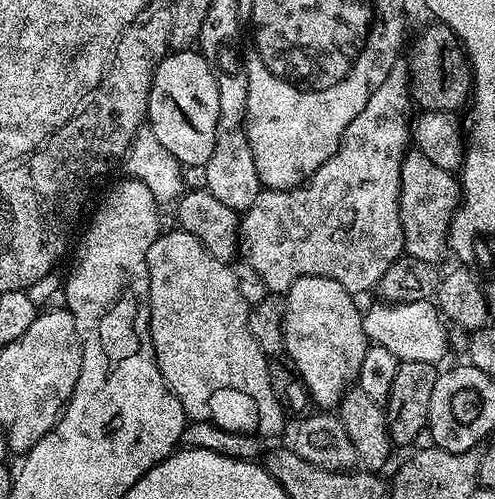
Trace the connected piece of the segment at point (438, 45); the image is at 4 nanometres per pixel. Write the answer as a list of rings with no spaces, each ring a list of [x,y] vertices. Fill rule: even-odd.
[[[431,22],[420,32],[416,45],[412,48],[412,57],[406,63],[408,73],[408,91],[412,94],[415,107],[425,112],[454,112],[459,113],[460,107],[467,105],[472,93],[472,66],[464,49],[460,46],[448,48],[448,43],[453,43],[452,31],[439,22]]]

